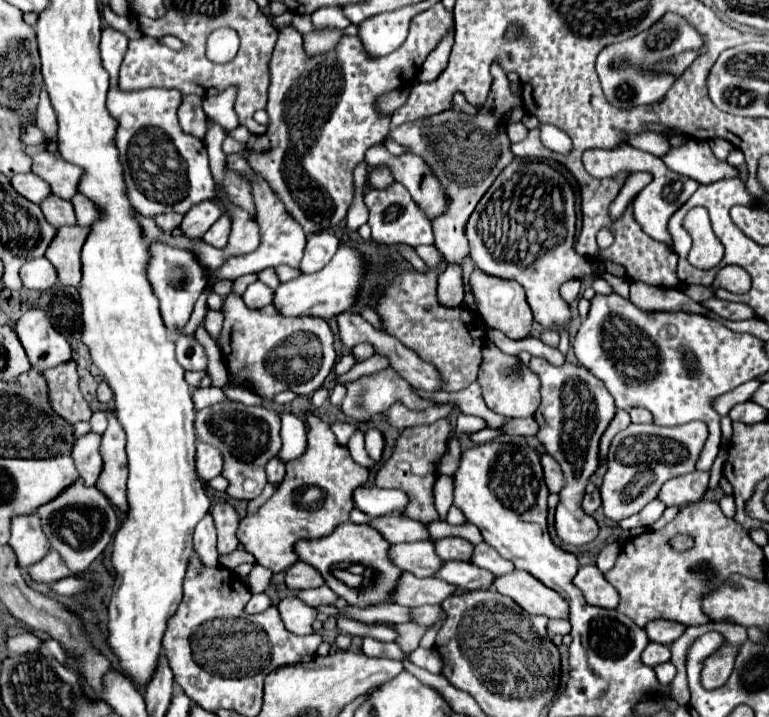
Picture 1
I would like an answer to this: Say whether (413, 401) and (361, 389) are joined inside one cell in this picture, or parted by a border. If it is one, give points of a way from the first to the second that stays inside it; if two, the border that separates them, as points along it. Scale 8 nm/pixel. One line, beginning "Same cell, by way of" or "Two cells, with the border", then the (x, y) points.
Same cell, by way of (364, 388)

